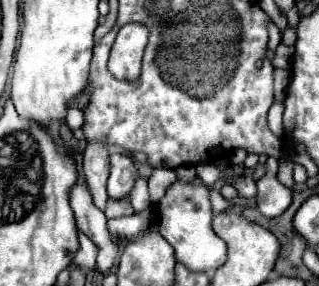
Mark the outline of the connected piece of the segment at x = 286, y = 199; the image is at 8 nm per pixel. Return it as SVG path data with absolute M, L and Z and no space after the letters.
M270 157L266 163L266 175L256 183L258 185L256 209L268 219L282 215L292 203L292 191L276 179L276 171L278 171L278 159Z

